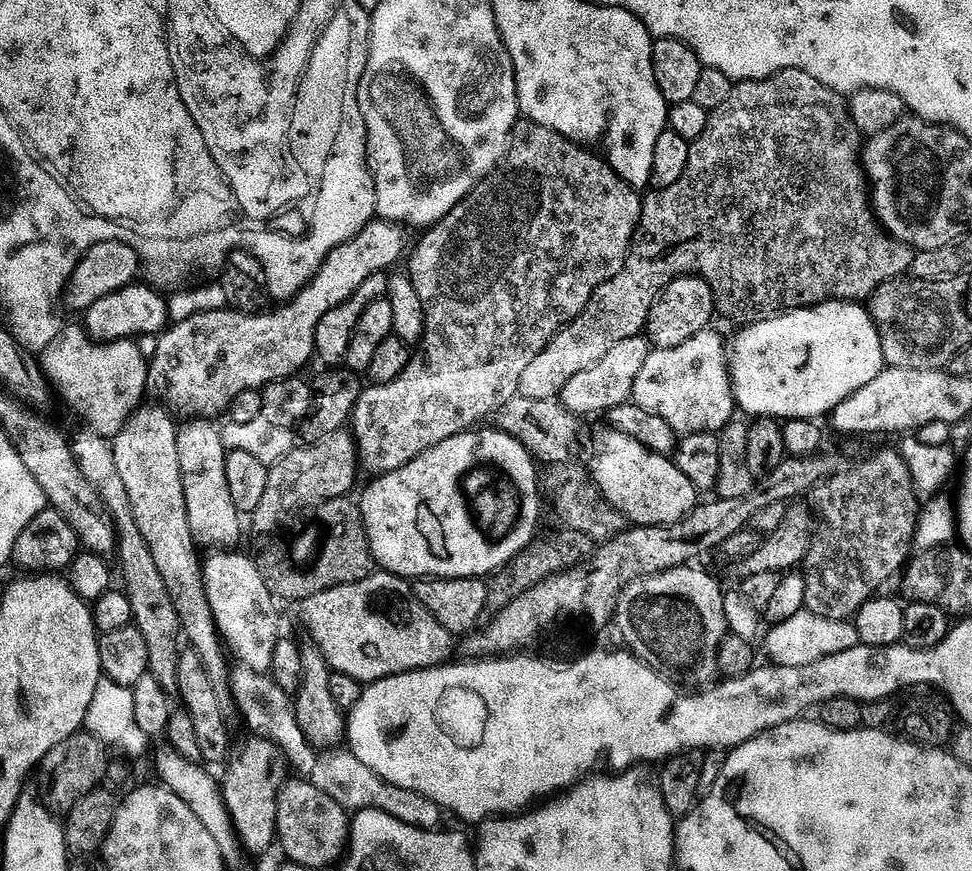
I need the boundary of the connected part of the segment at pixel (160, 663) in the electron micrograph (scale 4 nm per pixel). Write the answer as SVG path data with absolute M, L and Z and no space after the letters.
M133 510L114 512L109 516L113 522L117 536L117 555L120 556L122 570L122 590L129 599L133 625L146 640L146 650L149 651L148 671L159 682L169 697L177 697L178 662L181 653L182 626L173 598L171 598L166 584L160 575L135 520Z

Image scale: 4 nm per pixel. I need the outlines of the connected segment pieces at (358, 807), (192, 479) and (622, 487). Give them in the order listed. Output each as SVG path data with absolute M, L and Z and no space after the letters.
M351 750L344 752L328 752L317 755L317 762L310 775L310 782L318 786L338 806L342 806L350 814L366 811L378 811L390 814L390 818L398 818L398 822L406 822L415 828L427 828L436 830L441 827L440 816L442 809L434 802L430 802L422 794L418 794L414 789L402 790L402 786L394 786L390 782L383 780L370 766L362 766L358 758Z
M196 418L193 424L183 425L177 434L178 459L189 524L192 535L201 541L204 539L208 544L218 544L214 546L236 546L240 540L242 516L230 498L230 486L226 482L228 452L220 437L220 428L206 421L204 418Z
M609 431L608 460L596 464L594 483L605 501L612 504L633 525L642 528L666 528L687 519L698 507L696 487L678 470L675 459L654 454L634 438Z

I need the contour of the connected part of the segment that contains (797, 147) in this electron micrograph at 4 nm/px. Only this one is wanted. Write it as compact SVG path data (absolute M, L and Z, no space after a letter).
M781 68L779 72L776 72L772 76L769 76L766 80L746 80L737 83L732 89L730 98L726 98L726 102L722 102L722 106L711 109L708 117L708 129L702 134L702 138L691 141L690 143L690 162L686 162L686 170L682 174L682 178L678 178L678 182L674 182L674 186L666 186L665 188L658 188L649 191L642 200L642 214L640 215L640 224L636 228L636 237L632 240L632 248L628 252L626 262L622 266L622 270L618 270L618 274L614 274L614 278L607 280L602 286L598 286L596 293L590 298L590 302L586 306L586 310L582 310L582 314L578 314L578 318L574 318L568 323L565 328L565 336L561 337L561 345L567 346L572 350L574 356L571 369L573 373L582 372L584 370L590 370L590 366L594 366L594 362L598 362L606 354L606 350L610 350L610 346L615 346L617 342L623 342L625 338L634 338L641 335L645 331L646 321L650 310L654 306L656 299L664 293L664 288L670 282L674 282L679 276L699 276L700 279L707 282L712 287L712 293L716 296L716 311L722 317L725 316L728 320L744 320L745 325L754 324L757 320L770 320L773 316L783 316L785 312L793 312L796 308L810 308L817 304L826 304L833 300L843 300L845 302L868 302L871 301L872 296L879 290L884 284L889 284L892 280L898 280L907 277L912 270L912 263L916 257L916 252L910 247L906 246L902 242L898 242L888 235L880 227L870 205L870 194L866 189L866 178L862 169L862 134L856 128L856 123L852 121L852 113L848 111L848 105L845 97L834 91L832 88L828 88L822 82L818 82L818 78L810 78L810 74L806 74L802 70L797 68Z

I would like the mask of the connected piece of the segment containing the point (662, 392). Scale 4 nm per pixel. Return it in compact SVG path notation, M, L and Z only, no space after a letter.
M702 331L690 338L690 342L682 342L682 346L653 350L646 358L646 366L642 366L638 374L638 382L634 382L632 400L642 406L642 410L658 414L681 437L693 436L699 432L719 433L733 423L732 412L737 411L736 395L732 393L732 374L728 370L726 340L712 331Z

